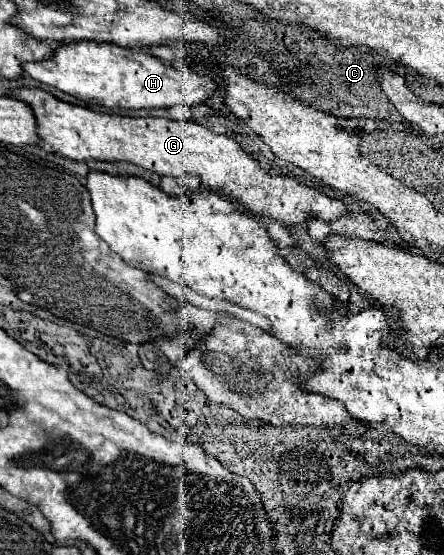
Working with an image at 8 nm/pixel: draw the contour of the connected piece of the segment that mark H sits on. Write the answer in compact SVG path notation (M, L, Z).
M94 41L62 45L54 51L52 59L26 63L24 71L32 79L74 95L84 103L94 103L108 109L168 109L174 105L184 105L184 95L188 95L188 107L196 107L208 101L214 89L214 81L208 75L198 75L188 66L175 68L172 63L164 63L144 49L126 49L120 45Z

